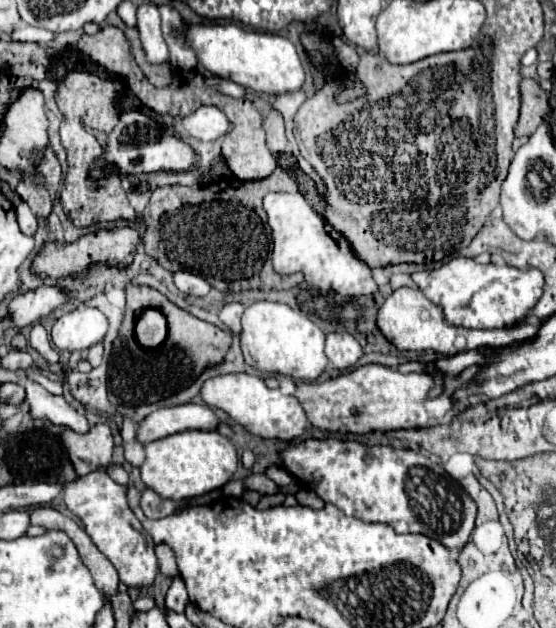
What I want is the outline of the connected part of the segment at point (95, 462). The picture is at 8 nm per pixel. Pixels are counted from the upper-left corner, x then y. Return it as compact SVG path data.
M51 422L45 424L45 430L63 438L63 446L79 476L107 468L112 462L114 439L107 424L97 424L87 434L77 434Z

